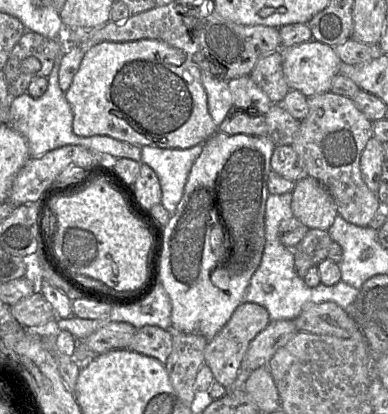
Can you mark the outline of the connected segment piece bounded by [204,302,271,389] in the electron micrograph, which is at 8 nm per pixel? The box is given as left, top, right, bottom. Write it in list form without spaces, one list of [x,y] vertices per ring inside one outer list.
[[[243,302],[235,309],[228,322],[215,337],[209,340],[204,350],[204,364],[211,369],[214,381],[230,389],[238,375],[250,342],[270,321],[268,311],[258,304]]]

